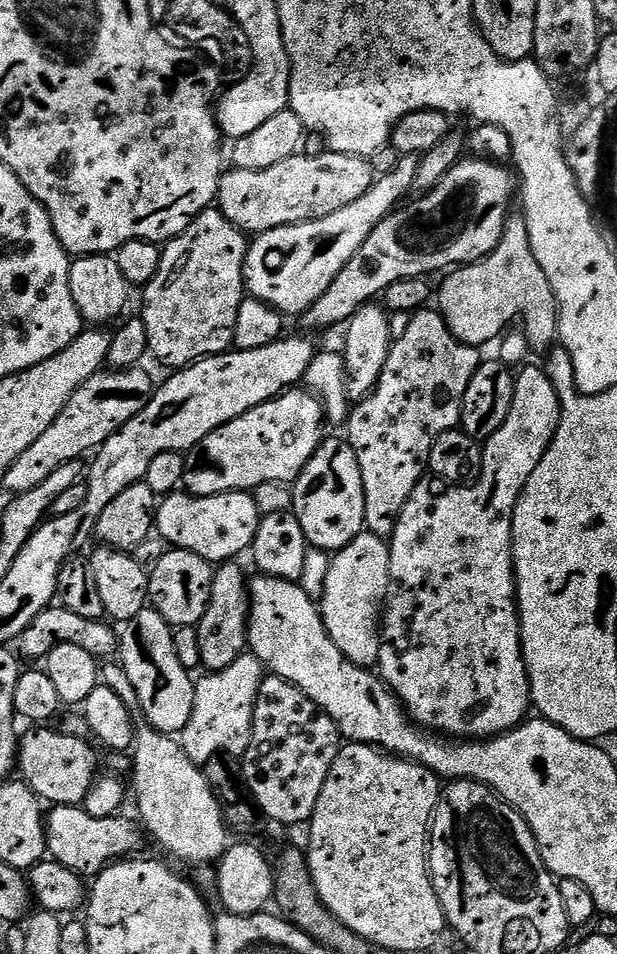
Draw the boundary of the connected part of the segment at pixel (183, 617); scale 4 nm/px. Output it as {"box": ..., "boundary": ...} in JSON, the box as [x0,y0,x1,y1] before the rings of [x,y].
{"box":[148,547,213,629],"boundary":[[[169,547],[165,556],[156,560],[156,565],[151,565],[148,573],[148,598],[151,607],[173,629],[195,628],[199,624],[202,614],[206,614],[206,606],[210,602],[212,593],[213,565],[203,560],[185,548]]]}

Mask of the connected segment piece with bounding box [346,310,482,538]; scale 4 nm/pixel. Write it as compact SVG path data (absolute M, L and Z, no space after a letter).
M428 311L412 313L406 334L392 341L392 349L388 352L386 366L382 366L375 390L349 411L346 421L346 439L354 450L354 458L358 458L358 470L362 470L364 527L375 536L391 538L394 534L396 520L402 514L410 494L414 494L421 480L425 479L434 442L438 442L443 432L451 432L459 425L470 378L474 378L482 363L479 347L463 344L451 332L439 311Z

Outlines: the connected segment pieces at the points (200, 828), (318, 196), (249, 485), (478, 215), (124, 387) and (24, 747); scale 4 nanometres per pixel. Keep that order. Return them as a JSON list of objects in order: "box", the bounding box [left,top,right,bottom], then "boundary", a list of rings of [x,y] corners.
[{"box":[132,726,230,866],"boundary":[[[151,726],[137,727],[134,732],[134,751],[132,756],[132,784],[136,787],[136,804],[140,807],[143,827],[169,852],[180,860],[189,860],[196,866],[208,866],[219,861],[230,843],[230,832],[224,823],[220,803],[212,792],[210,782],[204,776],[201,765],[196,764],[184,752],[179,739],[169,733],[160,732]]]},{"box":[216,152,374,234],"boundary":[[[321,152],[321,156],[291,156],[286,162],[278,162],[278,166],[270,166],[270,170],[232,168],[225,171],[216,195],[221,214],[241,232],[259,234],[278,226],[326,218],[326,214],[350,206],[350,202],[370,190],[374,171],[365,157]]]},{"box":[183,390,326,496],"boundary":[[[285,390],[275,400],[254,406],[246,414],[226,422],[226,426],[206,434],[206,438],[185,455],[183,491],[189,496],[217,496],[233,490],[255,490],[266,482],[291,485],[318,450],[320,441],[325,439],[324,428],[326,417],[317,396],[307,390]]]},{"box":[302,158,518,328],"boundary":[[[465,158],[458,161],[450,170],[446,170],[438,186],[434,186],[429,192],[417,195],[415,197],[417,200],[409,199],[382,222],[378,222],[370,238],[362,242],[358,254],[354,254],[354,258],[350,258],[350,262],[342,266],[338,278],[330,282],[326,294],[322,294],[322,298],[318,298],[318,302],[311,304],[307,312],[303,313],[302,321],[304,320],[305,326],[332,328],[335,324],[343,325],[352,319],[357,310],[375,301],[394,282],[428,278],[431,277],[431,272],[443,273],[457,266],[475,264],[490,255],[498,246],[507,218],[513,211],[512,200],[514,204],[518,196],[518,180],[511,167],[492,158],[476,159],[480,160]]]},{"box":[2,366,154,494],"boundary":[[[144,366],[135,368],[118,368],[115,370],[101,370],[94,374],[79,388],[66,402],[66,406],[50,422],[46,434],[38,438],[12,463],[10,470],[2,478],[2,484],[9,488],[9,493],[19,494],[26,490],[34,490],[34,486],[42,486],[46,478],[58,466],[62,466],[71,460],[80,460],[83,452],[91,453],[93,450],[102,447],[106,438],[110,438],[130,418],[134,418],[140,411],[152,401],[154,383],[152,376],[144,369]]]},{"box":[18,726,98,805],"boundary":[[[40,726],[23,733],[20,740],[18,772],[25,784],[36,791],[41,801],[49,805],[83,805],[86,794],[98,779],[96,752],[80,736],[67,736],[64,732],[51,732],[51,727]]]}]

